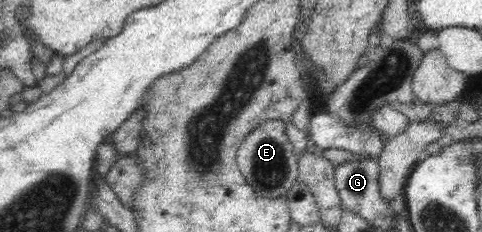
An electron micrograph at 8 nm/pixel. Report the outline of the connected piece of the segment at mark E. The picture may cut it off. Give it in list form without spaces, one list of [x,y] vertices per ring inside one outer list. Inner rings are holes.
[[[268,120],[252,130],[239,148],[236,162],[246,184],[264,199],[283,197],[298,182],[298,155],[285,133],[283,121]]]

